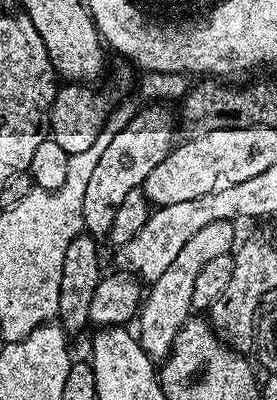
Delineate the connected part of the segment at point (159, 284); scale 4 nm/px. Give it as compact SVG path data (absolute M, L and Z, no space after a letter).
M229 220L204 226L194 238L189 238L189 242L185 242L185 247L169 265L169 270L165 270L165 274L161 274L161 278L157 278L146 289L145 299L137 317L137 337L145 354L155 362L162 362L170 356L171 347L181 326L185 326L185 322L192 319L193 286L198 272L213 258L219 257L220 254L228 254L236 247L235 228L236 225Z

